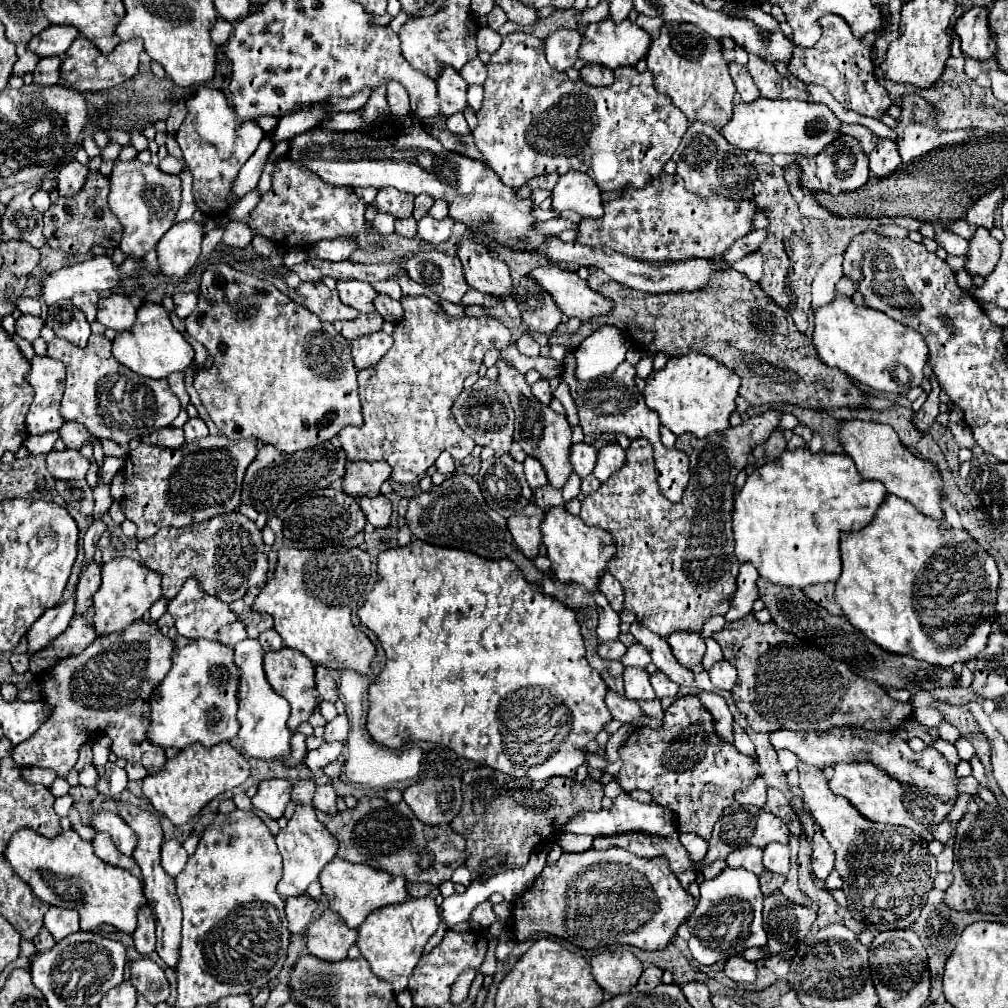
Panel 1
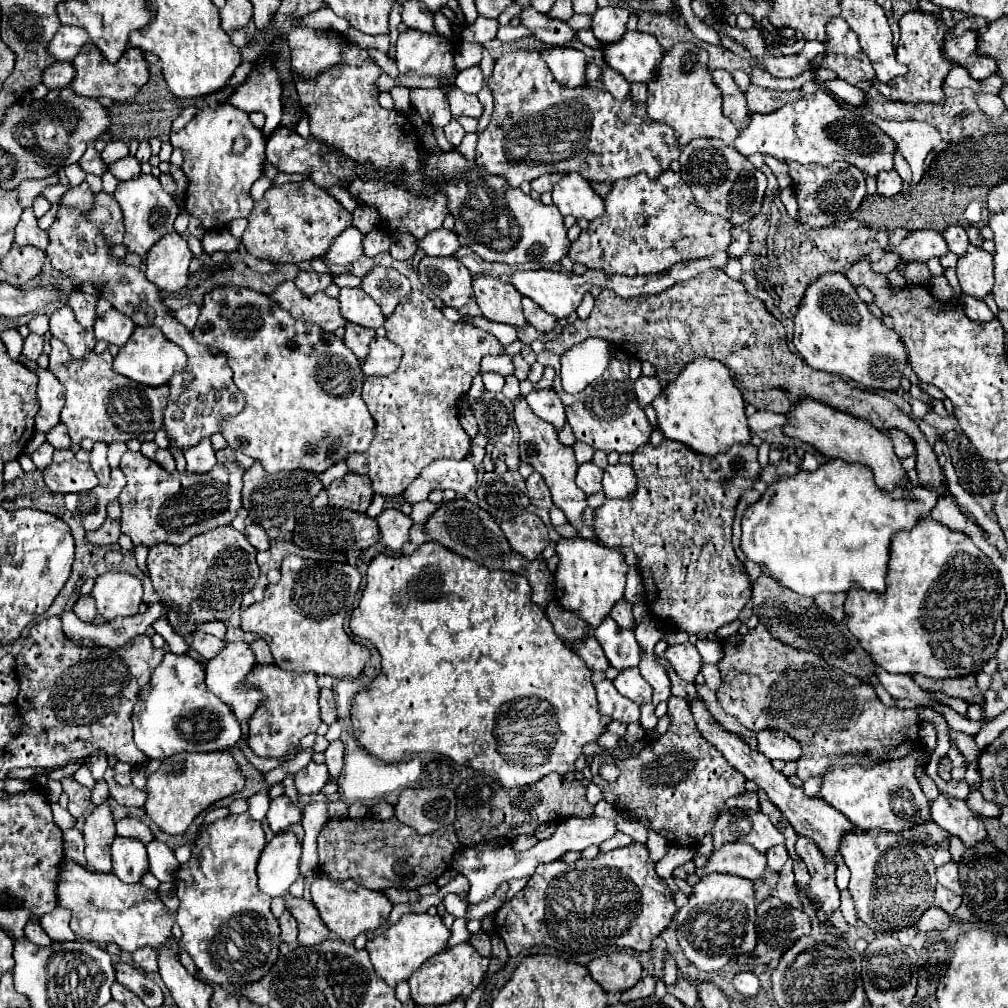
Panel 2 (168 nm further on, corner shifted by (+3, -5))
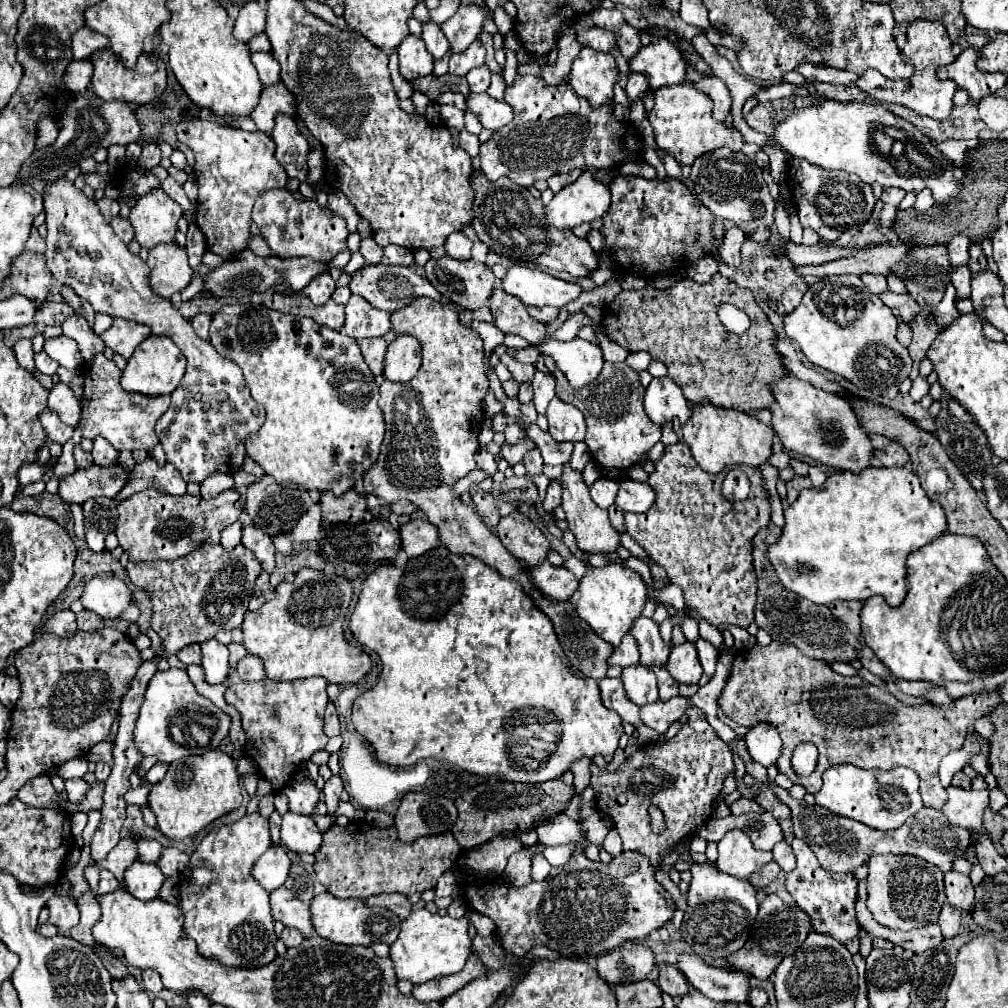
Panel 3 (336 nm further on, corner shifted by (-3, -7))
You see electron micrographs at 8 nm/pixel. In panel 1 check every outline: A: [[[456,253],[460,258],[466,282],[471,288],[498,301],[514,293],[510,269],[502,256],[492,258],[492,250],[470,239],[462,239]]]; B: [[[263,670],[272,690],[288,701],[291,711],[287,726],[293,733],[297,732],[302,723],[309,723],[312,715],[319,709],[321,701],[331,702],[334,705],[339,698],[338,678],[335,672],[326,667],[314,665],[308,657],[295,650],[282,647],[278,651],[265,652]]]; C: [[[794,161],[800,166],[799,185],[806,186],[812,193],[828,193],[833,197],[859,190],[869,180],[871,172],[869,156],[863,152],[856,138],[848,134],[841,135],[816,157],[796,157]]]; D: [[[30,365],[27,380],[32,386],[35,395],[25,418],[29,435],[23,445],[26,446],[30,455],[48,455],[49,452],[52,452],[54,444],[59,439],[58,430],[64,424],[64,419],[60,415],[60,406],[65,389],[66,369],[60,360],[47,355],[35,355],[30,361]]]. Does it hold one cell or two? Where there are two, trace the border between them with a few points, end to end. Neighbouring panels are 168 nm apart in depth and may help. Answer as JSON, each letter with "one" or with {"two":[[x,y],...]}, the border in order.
{"A":"one","B":{"two":[[315,665],[315,690],[316,695],[321,700]]},"C":"one","D":{"two":[[57,433],[47,432],[29,435]]}}

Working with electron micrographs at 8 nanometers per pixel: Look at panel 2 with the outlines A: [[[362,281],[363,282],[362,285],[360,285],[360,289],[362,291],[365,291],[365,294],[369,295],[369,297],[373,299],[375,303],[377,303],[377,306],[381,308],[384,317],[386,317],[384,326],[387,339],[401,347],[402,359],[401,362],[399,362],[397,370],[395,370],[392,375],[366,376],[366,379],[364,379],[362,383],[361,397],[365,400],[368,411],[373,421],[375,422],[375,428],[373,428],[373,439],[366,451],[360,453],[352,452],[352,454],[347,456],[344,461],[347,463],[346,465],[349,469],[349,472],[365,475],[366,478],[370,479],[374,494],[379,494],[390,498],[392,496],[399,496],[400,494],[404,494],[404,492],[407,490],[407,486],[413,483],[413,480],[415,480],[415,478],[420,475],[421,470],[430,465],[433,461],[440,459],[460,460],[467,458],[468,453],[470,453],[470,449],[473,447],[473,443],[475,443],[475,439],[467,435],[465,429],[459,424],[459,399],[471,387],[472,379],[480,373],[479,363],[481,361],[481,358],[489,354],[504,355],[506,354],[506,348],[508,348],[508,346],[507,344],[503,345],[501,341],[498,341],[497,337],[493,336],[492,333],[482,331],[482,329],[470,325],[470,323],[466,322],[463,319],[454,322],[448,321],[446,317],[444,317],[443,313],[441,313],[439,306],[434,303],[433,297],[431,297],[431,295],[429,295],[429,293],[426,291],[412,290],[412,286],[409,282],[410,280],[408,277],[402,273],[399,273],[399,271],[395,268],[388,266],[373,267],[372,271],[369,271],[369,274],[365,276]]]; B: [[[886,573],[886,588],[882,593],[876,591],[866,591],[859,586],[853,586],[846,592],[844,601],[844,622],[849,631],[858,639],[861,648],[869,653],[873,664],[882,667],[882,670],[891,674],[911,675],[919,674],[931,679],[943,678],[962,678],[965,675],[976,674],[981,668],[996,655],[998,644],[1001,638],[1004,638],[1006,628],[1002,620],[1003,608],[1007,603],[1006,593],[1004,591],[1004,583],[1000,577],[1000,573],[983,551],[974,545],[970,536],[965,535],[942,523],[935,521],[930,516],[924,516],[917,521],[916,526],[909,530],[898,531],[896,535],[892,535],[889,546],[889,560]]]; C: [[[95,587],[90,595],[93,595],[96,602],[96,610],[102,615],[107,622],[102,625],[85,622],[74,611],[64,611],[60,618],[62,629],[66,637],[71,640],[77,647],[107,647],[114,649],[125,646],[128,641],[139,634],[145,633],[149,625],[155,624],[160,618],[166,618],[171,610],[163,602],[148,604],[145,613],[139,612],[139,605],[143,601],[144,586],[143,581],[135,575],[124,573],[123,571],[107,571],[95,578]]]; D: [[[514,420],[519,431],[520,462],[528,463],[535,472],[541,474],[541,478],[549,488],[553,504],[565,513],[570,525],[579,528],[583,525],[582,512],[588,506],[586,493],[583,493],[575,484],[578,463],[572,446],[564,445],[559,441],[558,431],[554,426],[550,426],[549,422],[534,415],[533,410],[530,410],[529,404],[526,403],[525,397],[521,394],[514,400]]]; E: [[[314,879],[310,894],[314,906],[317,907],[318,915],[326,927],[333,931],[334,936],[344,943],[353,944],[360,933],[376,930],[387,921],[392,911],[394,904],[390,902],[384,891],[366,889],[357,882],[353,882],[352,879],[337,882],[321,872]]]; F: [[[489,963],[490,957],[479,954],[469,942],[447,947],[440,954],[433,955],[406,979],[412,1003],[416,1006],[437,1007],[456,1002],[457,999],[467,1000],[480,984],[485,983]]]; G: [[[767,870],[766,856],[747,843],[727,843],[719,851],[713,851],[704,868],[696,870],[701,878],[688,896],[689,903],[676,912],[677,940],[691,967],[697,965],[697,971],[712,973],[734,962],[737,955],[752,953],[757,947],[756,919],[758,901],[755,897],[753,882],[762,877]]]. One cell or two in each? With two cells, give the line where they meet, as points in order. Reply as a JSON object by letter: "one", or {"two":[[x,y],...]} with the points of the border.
{"A":{"two":[[411,289],[396,305],[388,318]]},"B":"one","C":{"two":[[138,613],[113,618],[107,622]]},"D":"one","E":"one","F":"one","G":{"two":[[701,878],[705,874],[717,872],[734,874],[748,878],[752,882]]}}

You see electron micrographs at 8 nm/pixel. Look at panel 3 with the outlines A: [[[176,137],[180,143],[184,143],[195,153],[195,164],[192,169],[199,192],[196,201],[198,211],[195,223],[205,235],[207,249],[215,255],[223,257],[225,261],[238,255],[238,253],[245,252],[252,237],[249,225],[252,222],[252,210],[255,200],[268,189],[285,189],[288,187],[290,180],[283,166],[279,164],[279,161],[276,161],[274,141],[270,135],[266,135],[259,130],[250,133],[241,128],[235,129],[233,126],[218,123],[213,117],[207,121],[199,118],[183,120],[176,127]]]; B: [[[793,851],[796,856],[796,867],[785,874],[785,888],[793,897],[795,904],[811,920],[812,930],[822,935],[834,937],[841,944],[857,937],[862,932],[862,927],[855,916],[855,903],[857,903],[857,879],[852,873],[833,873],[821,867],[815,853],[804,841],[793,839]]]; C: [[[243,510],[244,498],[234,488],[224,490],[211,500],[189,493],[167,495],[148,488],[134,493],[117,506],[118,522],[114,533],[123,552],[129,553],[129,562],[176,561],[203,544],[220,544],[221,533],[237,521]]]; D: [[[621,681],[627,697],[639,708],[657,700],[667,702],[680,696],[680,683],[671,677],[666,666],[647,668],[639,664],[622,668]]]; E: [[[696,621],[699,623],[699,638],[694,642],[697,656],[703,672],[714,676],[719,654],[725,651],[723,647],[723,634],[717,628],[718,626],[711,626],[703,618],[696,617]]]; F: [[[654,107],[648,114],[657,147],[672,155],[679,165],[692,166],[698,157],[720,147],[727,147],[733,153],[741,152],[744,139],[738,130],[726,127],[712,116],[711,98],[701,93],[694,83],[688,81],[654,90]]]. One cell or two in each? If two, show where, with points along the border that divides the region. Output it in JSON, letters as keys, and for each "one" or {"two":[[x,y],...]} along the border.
{"A":"one","B":"one","C":"one","D":{"two":[[652,668],[651,671],[657,682],[659,699]]},"E":{"two":[[699,636],[708,640],[720,652]]},"F":"one"}

